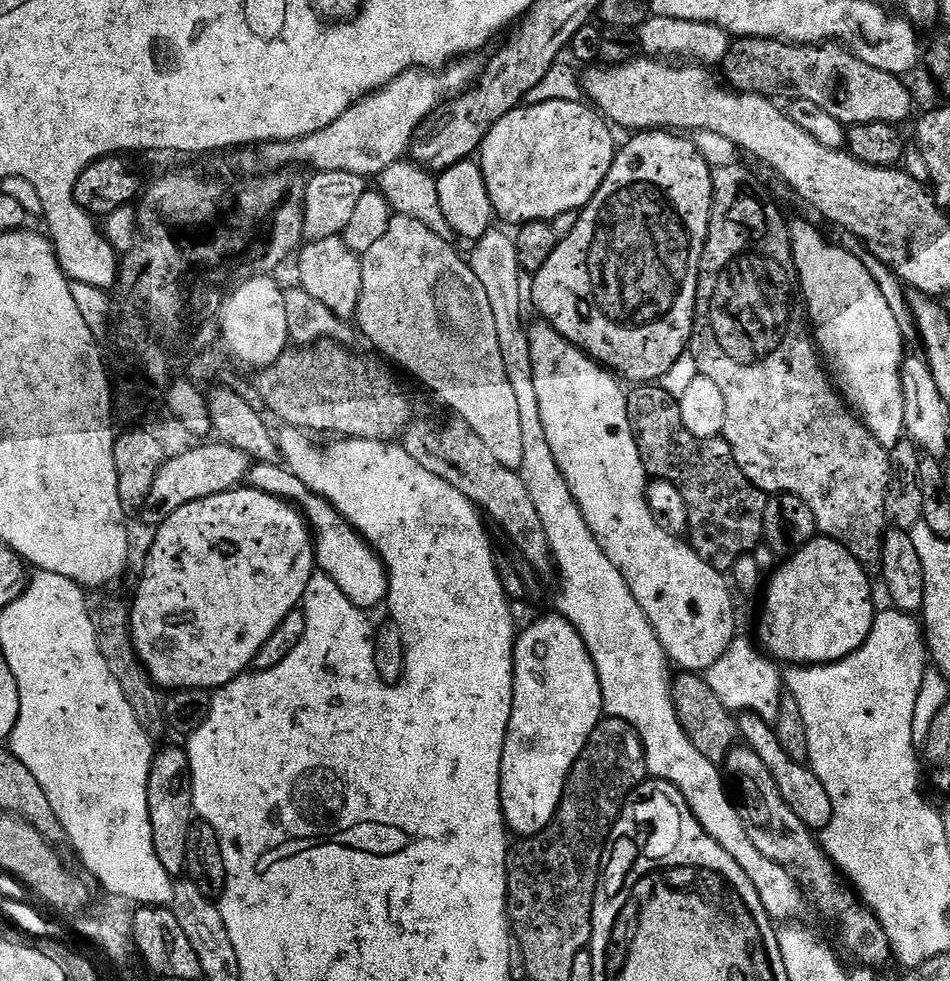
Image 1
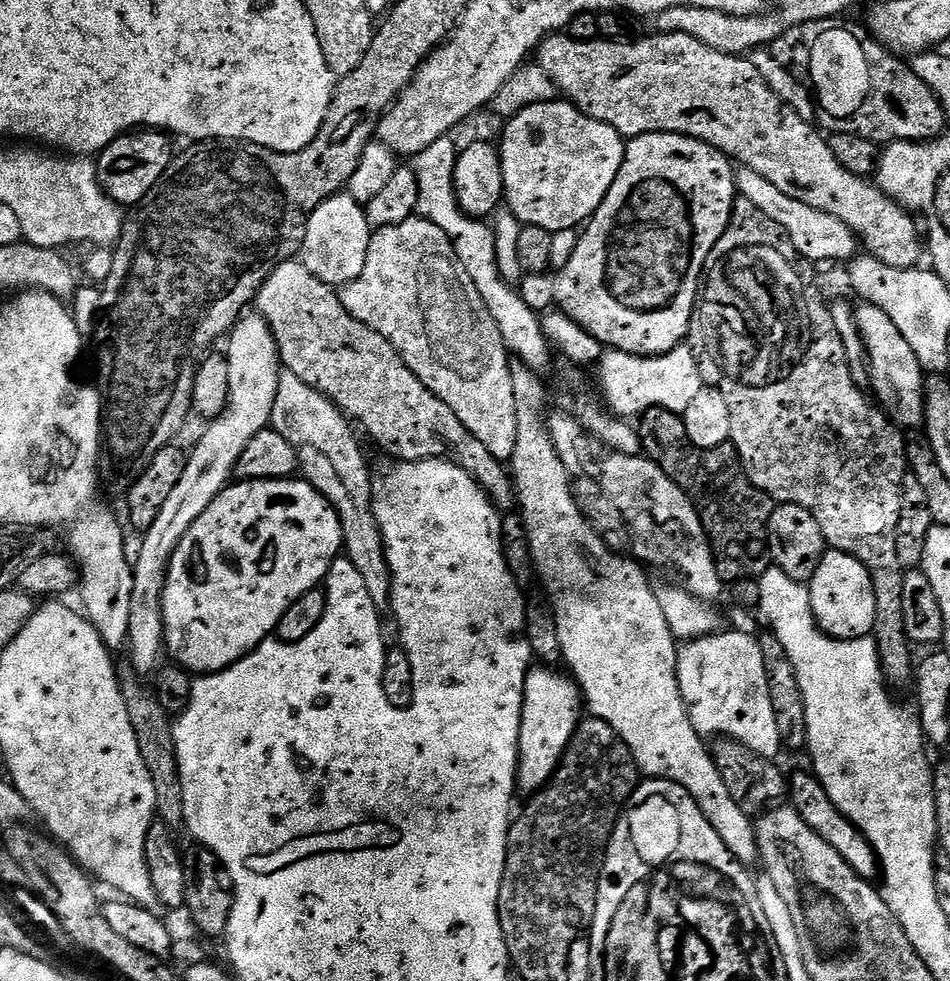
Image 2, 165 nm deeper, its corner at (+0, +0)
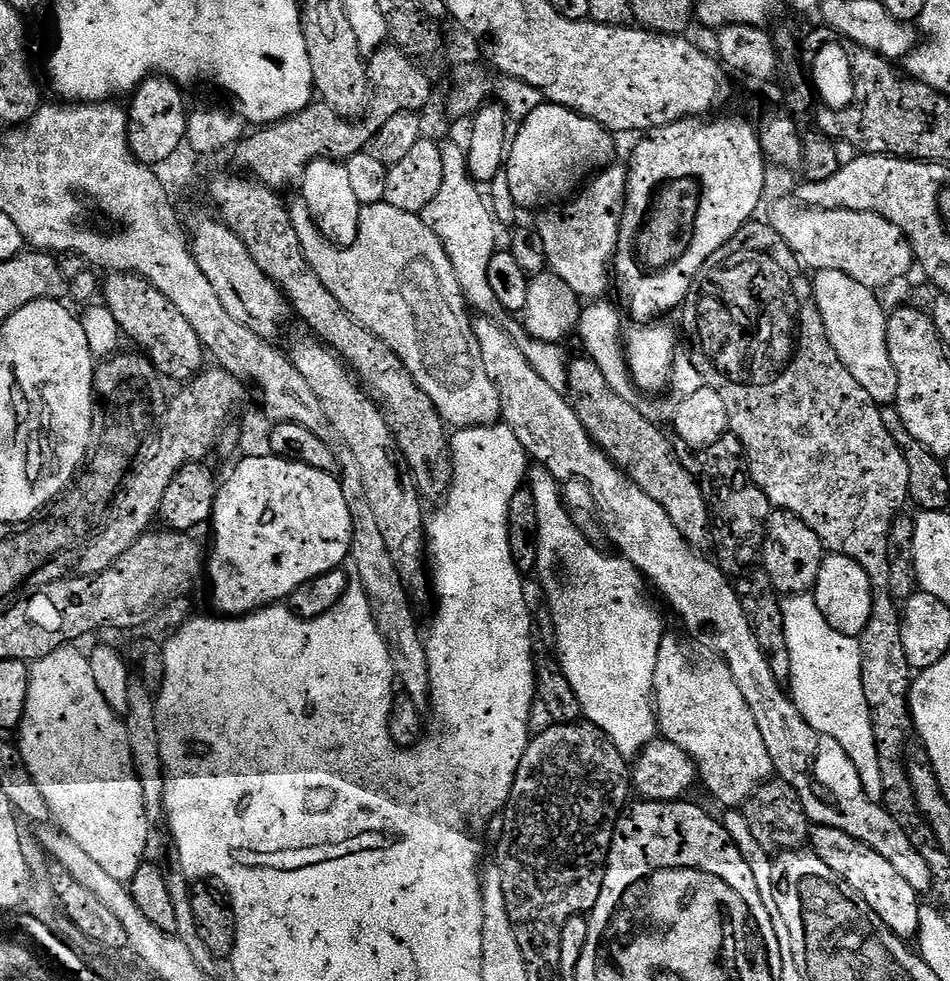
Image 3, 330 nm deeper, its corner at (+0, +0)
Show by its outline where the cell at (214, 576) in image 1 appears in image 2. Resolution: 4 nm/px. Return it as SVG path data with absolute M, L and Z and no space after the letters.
M303 478L241 479L237 483L226 487L224 491L218 493L214 502L210 502L210 506L206 506L204 513L186 530L180 545L176 547L172 554L171 562L168 563L168 577L164 583L164 593L162 594L164 647L167 655L169 653L176 659L173 661L179 667L192 674L220 672L231 664L237 664L240 659L256 649L259 644L269 639L275 633L282 614L286 614L286 610L290 610L290 606L294 602L298 602L298 598L302 598L307 592L313 591L327 577L328 569L339 557L336 555L341 555L342 552L344 535L340 525L340 515L337 514L336 509L332 507L328 499L307 480Z

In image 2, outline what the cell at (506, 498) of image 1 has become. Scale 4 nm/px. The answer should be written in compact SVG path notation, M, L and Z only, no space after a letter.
M289 258L280 264L266 278L266 282L257 292L254 301L254 308L259 315L264 317L268 323L268 328L272 332L272 337L276 339L276 350L280 353L281 365L287 371L298 374L298 378L302 378L302 382L306 382L311 388L317 388L327 400L331 400L345 416L354 418L355 423L365 428L386 451L392 456L397 456L395 459L400 462L411 462L414 460L438 460L447 458L452 463L457 464L462 470L466 470L466 474L470 474L477 484L484 489L489 500L496 505L497 509L508 510L514 504L514 480L510 475L509 469L505 467L501 461L494 458L494 454L490 454L490 450L486 450L486 446L482 446L482 442L478 442L478 438L474 438L474 434L470 434L470 430L466 430L466 426L462 426L462 422L458 422L458 414L454 414L454 410L450 410L450 406L446 406L446 402L442 402L435 396L434 393L422 381L413 374L406 366L406 362L394 350L394 346L390 346L390 342L386 342L386 338L382 338L382 334L378 334L374 330L370 330L362 322L358 322L351 314L344 309L344 303L340 301L339 295L329 285L323 284L318 278L314 278L314 274L310 274L303 264L295 259Z

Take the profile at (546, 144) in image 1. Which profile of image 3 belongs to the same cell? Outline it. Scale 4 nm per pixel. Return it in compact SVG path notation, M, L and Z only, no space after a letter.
M543 102L517 128L520 129L517 132L515 129L506 152L506 176L508 172L508 192L520 208L548 210L563 205L585 181L617 159L616 144L612 141L614 136L609 129L561 104Z

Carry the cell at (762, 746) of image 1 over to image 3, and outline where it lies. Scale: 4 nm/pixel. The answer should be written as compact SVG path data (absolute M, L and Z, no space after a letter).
M830 826L811 829L810 848L818 858L822 858L822 862L826 862L826 866L830 866L830 870L834 870L834 874L838 874L838 878L842 878L853 890L862 894L866 906L870 906L870 910L874 910L874 914L882 918L882 922L895 936L908 942L911 941L911 936L913 939L919 933L921 905L916 904L918 893L914 886L910 886L910 882L906 882L906 878L902 878L902 874L898 874L898 870L894 870L894 866L890 866L890 862L886 862L886 858L882 858L882 854L850 838L850 834L834 830Z

